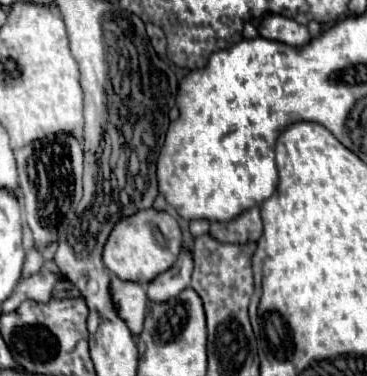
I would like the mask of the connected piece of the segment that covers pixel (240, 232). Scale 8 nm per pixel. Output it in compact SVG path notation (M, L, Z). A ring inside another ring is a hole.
M250 208L244 214L240 214L236 220L220 224L214 222L210 224L208 232L214 240L222 244L248 244L256 242L262 236L262 220L260 220L260 210Z

